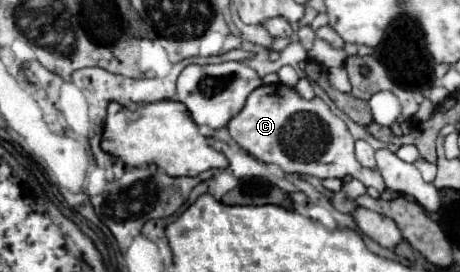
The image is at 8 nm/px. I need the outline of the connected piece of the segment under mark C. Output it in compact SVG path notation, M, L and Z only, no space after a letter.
M275 83L261 85L249 97L245 107L227 123L231 139L249 155L263 163L273 163L283 173L315 175L319 179L345 175L359 179L365 187L375 187L383 193L385 183L377 169L367 169L355 159L355 139L347 125L331 113L321 97L303 99L293 87Z

